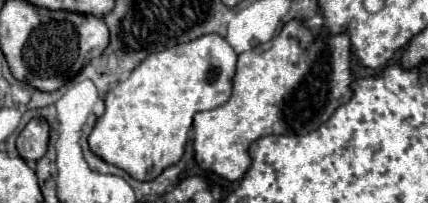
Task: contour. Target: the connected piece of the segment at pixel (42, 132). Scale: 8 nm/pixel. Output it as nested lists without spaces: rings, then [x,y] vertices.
[[[31,119],[17,137],[17,151],[25,161],[39,161],[49,143],[49,125],[45,119]]]

